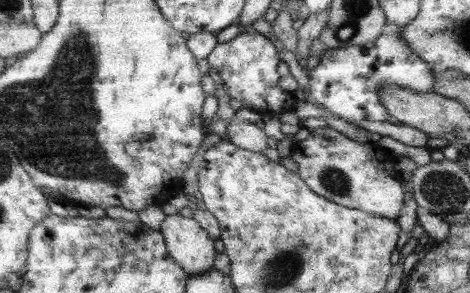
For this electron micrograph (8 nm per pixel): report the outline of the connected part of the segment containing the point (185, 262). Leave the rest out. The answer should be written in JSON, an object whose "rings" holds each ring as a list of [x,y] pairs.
{"rings":[[[179,214],[169,215],[163,221],[160,231],[164,233],[167,240],[168,251],[189,275],[201,274],[214,268],[218,255],[217,250],[215,250],[215,239],[199,224],[194,216],[186,218]]]}

